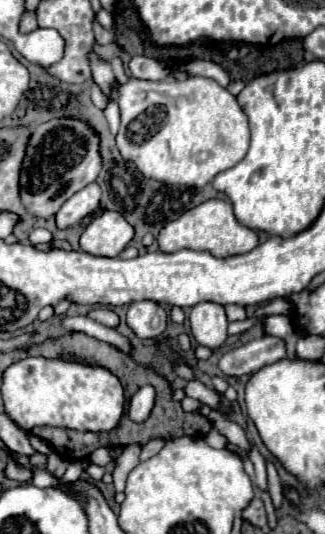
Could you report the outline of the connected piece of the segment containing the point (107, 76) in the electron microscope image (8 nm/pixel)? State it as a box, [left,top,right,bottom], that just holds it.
[88,50,114,96]

